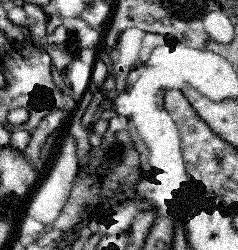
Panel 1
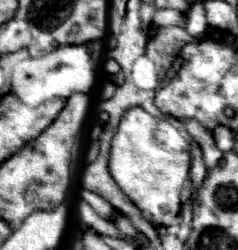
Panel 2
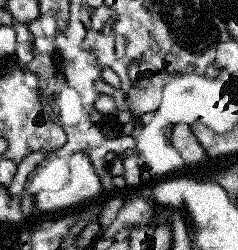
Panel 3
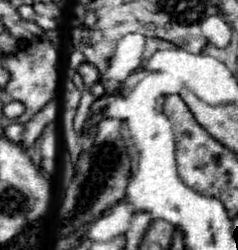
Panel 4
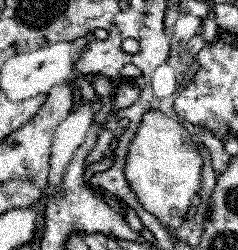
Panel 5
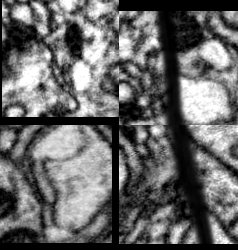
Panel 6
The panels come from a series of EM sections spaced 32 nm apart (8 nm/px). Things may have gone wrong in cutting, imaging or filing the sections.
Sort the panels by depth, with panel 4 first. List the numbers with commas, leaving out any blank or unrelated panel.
4, 1, 6, 3, 2, 5

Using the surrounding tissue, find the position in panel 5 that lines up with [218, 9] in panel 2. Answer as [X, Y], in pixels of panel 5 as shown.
[228, 11]

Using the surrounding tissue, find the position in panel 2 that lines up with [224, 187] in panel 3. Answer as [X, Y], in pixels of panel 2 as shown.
[26, 214]

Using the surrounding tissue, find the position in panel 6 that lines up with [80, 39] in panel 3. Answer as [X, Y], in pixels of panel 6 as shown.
[99, 17]

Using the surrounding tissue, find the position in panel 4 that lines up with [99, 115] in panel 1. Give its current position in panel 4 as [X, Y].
[91, 119]

